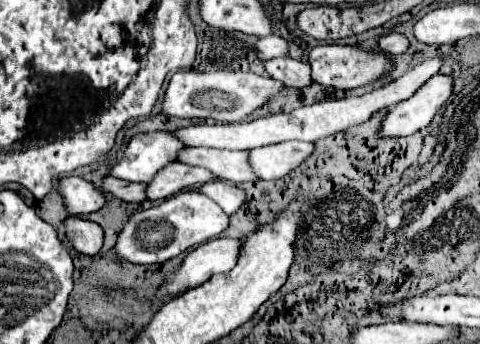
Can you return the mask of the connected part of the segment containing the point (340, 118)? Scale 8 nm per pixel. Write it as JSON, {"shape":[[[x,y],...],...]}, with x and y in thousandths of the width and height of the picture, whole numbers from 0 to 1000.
{"shape":[[[900,166],[900,172],[883,172],[871,189],[863,189],[850,212],[842,212],[838,224],[771,265],[758,270],[750,282],[717,282],[717,288],[696,288],[696,294],[667,294],[654,305],[638,305],[625,317],[613,317],[608,328],[579,328],[579,334],[563,334],[550,346],[529,346],[529,352],[513,352],[513,358],[446,358],[446,363],[396,363],[383,375],[367,375],[358,381],[358,392],[371,392],[371,404],[379,404],[379,416],[388,416],[388,427],[446,427],[446,433],[479,433],[479,439],[517,439],[529,427],[546,427],[546,422],[567,422],[567,416],[588,416],[600,404],[621,404],[621,410],[658,410],[696,387],[708,387],[733,363],[758,358],[775,340],[775,328],[796,323],[817,311],[821,299],[850,288],[863,276],[863,265],[871,253],[879,253],[900,218],[908,218],[917,206],[925,183],[925,166]]]}

